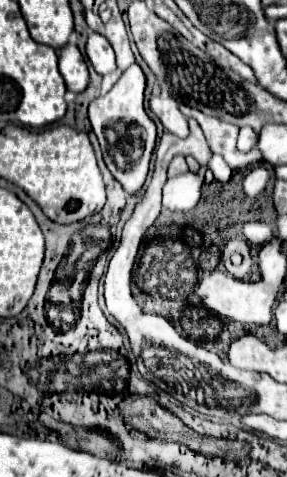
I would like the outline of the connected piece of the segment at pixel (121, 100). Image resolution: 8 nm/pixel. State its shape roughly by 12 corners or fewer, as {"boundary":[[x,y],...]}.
{"boundary":[[132,64],[88,108],[106,168],[142,188],[156,144]]}

